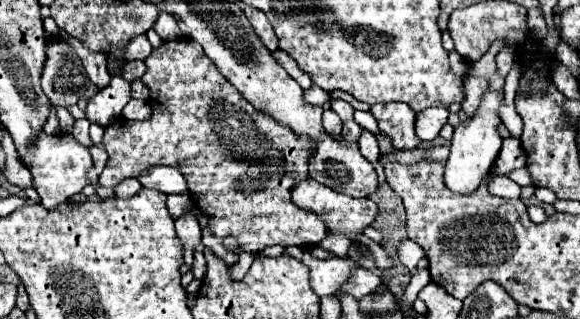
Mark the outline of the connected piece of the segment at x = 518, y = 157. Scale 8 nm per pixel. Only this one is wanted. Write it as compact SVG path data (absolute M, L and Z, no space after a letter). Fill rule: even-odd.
M504 139L504 145L502 145L502 151L500 151L500 157L494 165L494 173L498 175L508 175L510 171L514 169L520 169L520 167L526 167L526 153L520 145L520 139Z

